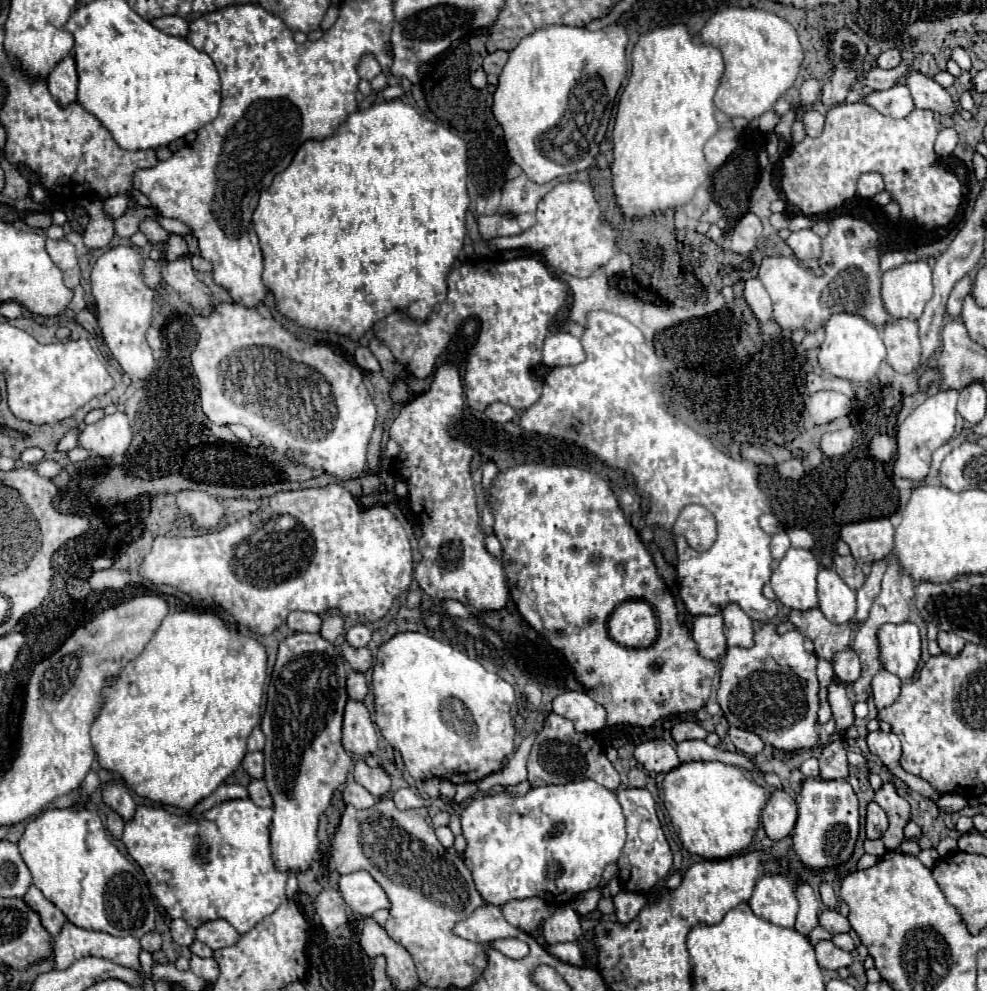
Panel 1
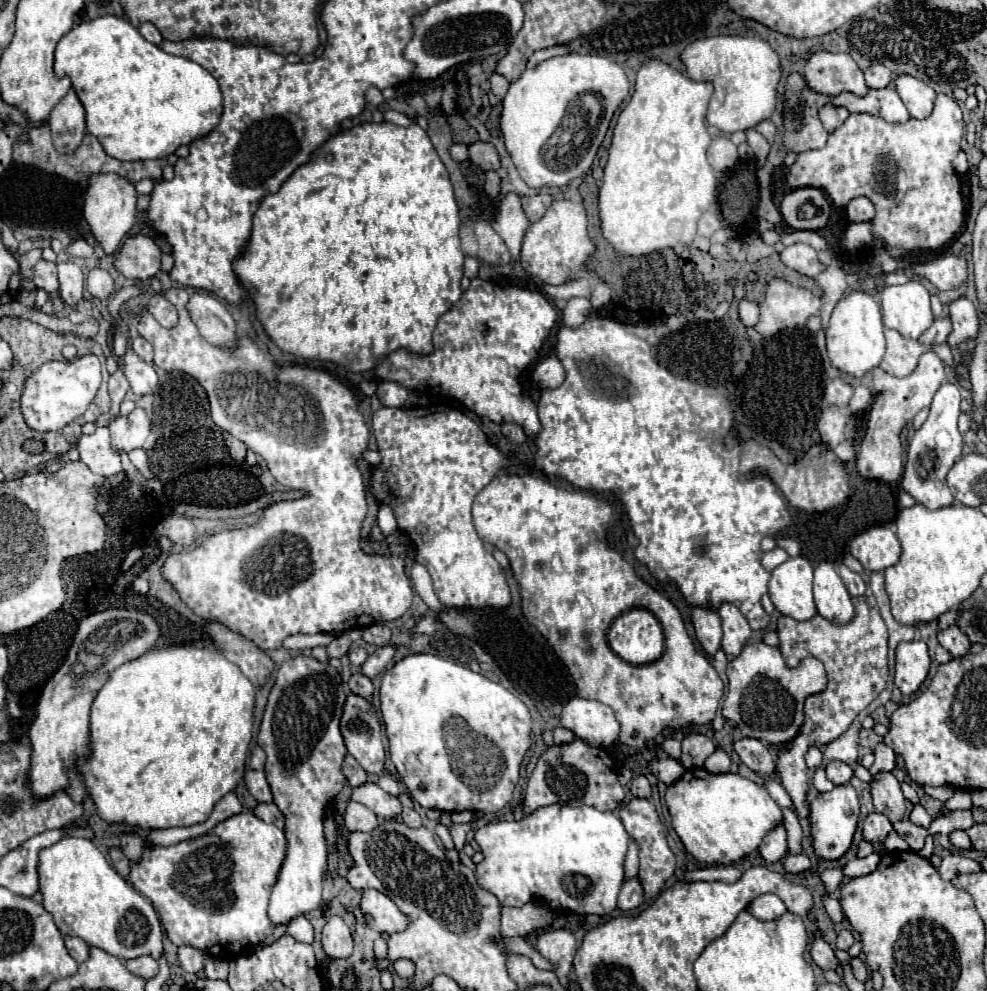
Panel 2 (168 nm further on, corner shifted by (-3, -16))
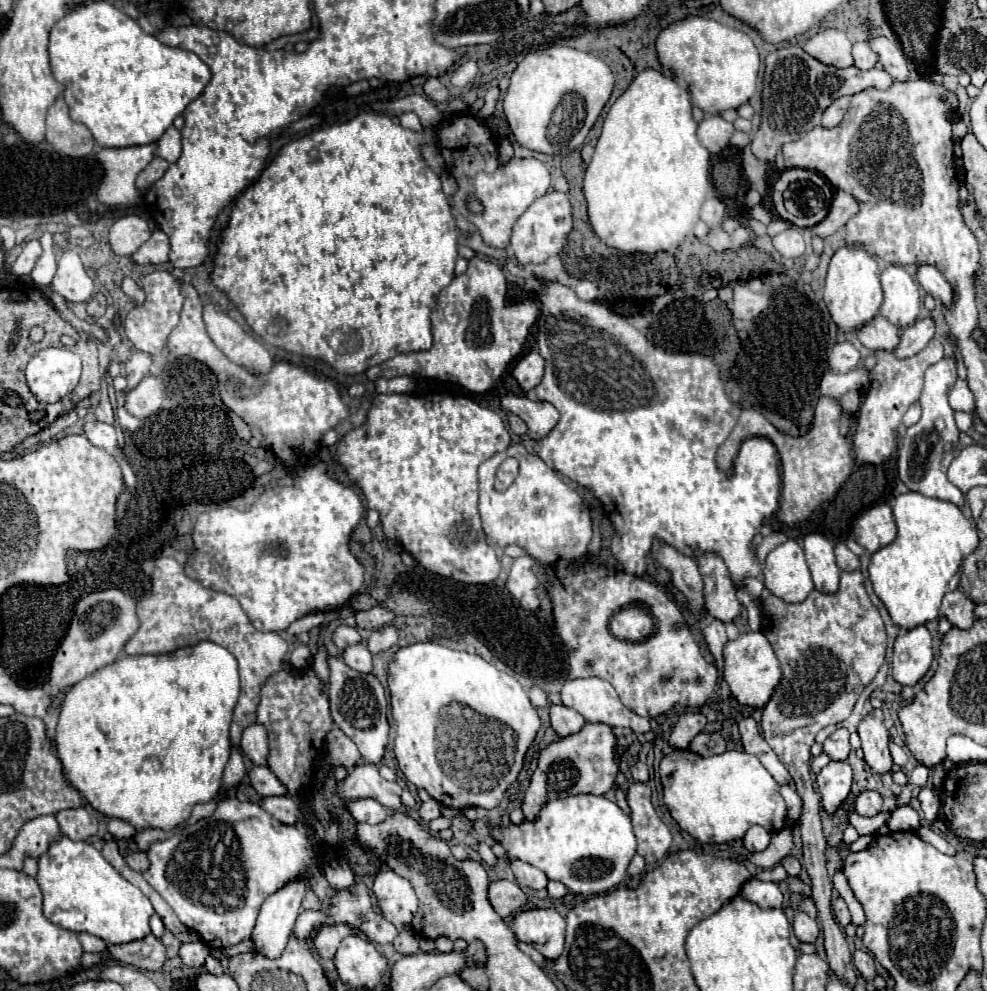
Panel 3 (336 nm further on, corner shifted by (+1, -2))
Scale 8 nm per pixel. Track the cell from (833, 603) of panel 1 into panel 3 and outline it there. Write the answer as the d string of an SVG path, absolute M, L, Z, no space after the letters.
M808 534L804 538L804 552L816 590L836 594L840 584L840 568L834 560L834 544L820 534Z

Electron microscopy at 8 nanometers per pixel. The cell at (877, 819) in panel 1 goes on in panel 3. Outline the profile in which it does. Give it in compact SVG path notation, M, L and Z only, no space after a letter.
M862 792L858 798L856 798L856 812L860 816L876 816L882 812L882 796L878 792Z

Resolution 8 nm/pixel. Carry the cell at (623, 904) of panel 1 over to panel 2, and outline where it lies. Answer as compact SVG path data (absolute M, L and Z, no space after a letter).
M552 804L524 816L520 822L492 822L476 830L476 842L482 848L484 862L476 866L480 886L492 892L502 906L524 906L532 898L544 898L552 910L570 910L576 914L610 916L616 910L616 898L624 884L624 858L628 834L624 824L612 812L600 812L592 806Z

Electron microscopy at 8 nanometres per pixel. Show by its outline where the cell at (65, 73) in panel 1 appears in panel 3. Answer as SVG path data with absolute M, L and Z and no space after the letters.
M60 96L48 110L46 116L46 142L64 156L82 158L88 156L94 150L94 138L90 130L74 122L70 118L70 108Z

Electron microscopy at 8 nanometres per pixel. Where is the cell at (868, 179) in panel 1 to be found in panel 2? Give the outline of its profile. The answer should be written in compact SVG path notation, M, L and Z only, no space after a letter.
M860 196L854 198L848 206L846 206L846 216L850 222L868 222L874 218L874 206L868 198Z

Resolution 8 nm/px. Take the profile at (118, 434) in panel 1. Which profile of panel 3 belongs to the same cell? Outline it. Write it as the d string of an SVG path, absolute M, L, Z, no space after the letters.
M148 376L128 392L124 408L136 418L148 418L160 410L162 402L164 402L162 380Z

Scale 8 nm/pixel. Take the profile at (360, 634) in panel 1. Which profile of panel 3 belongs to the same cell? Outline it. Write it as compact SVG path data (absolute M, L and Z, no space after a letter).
M338 626L332 634L332 640L338 648L348 648L348 646L354 646L354 644L360 644L360 634L356 628L350 628L350 626Z

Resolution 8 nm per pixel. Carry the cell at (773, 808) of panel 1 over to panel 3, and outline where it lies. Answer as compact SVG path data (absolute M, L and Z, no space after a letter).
M752 826L746 836L744 836L744 846L750 852L762 852L768 848L772 834L768 830L764 830L762 826Z

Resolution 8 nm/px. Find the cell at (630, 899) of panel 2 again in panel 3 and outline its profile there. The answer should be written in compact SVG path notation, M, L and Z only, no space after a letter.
M634 856L632 858L632 862L630 862L630 866L628 866L628 878L634 878L634 876L640 876L640 874L644 874L644 870L646 870L646 862L644 862L644 858L642 856Z

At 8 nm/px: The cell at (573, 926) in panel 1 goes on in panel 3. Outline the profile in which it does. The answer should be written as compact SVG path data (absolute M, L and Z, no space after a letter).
M526 910L512 920L512 930L522 942L532 944L548 960L556 960L564 950L566 922L556 910Z

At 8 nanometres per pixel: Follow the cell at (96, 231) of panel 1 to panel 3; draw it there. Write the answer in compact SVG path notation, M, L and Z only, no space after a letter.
M156 144L126 146L126 148L102 148L96 154L104 176L98 184L96 198L100 204L130 206L140 198L140 190L134 180L154 158Z

